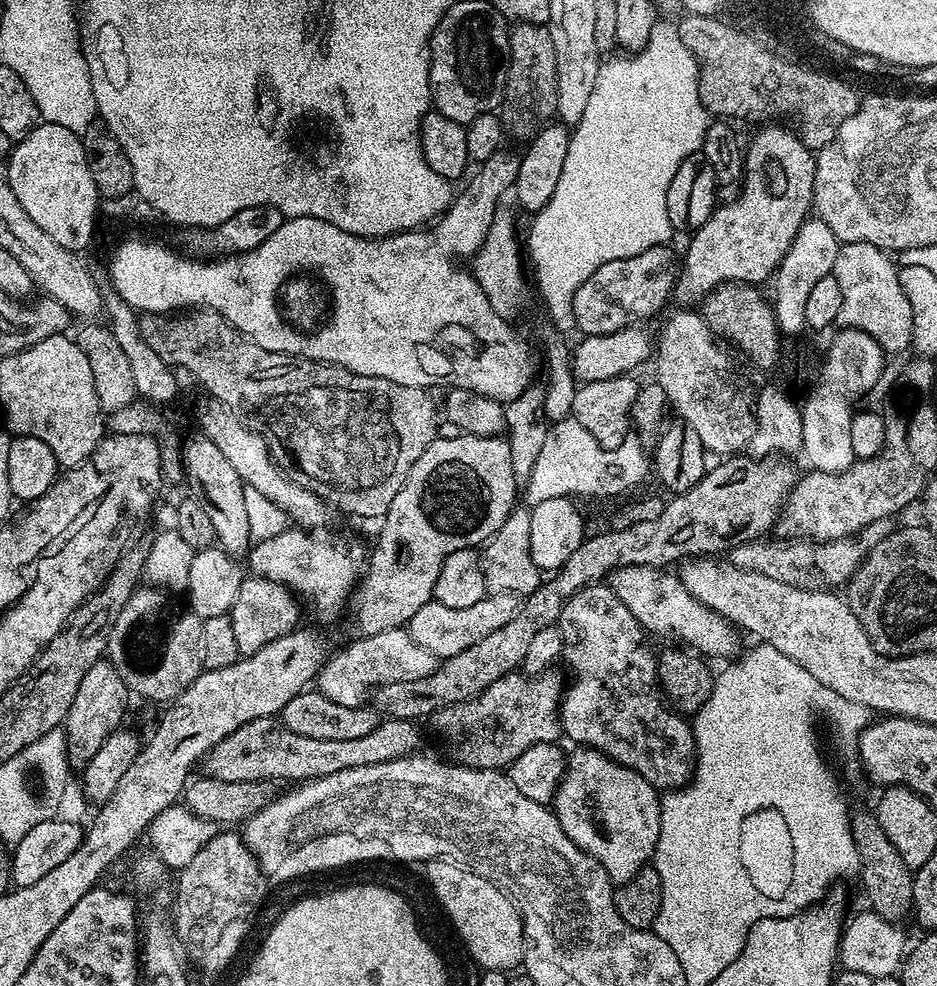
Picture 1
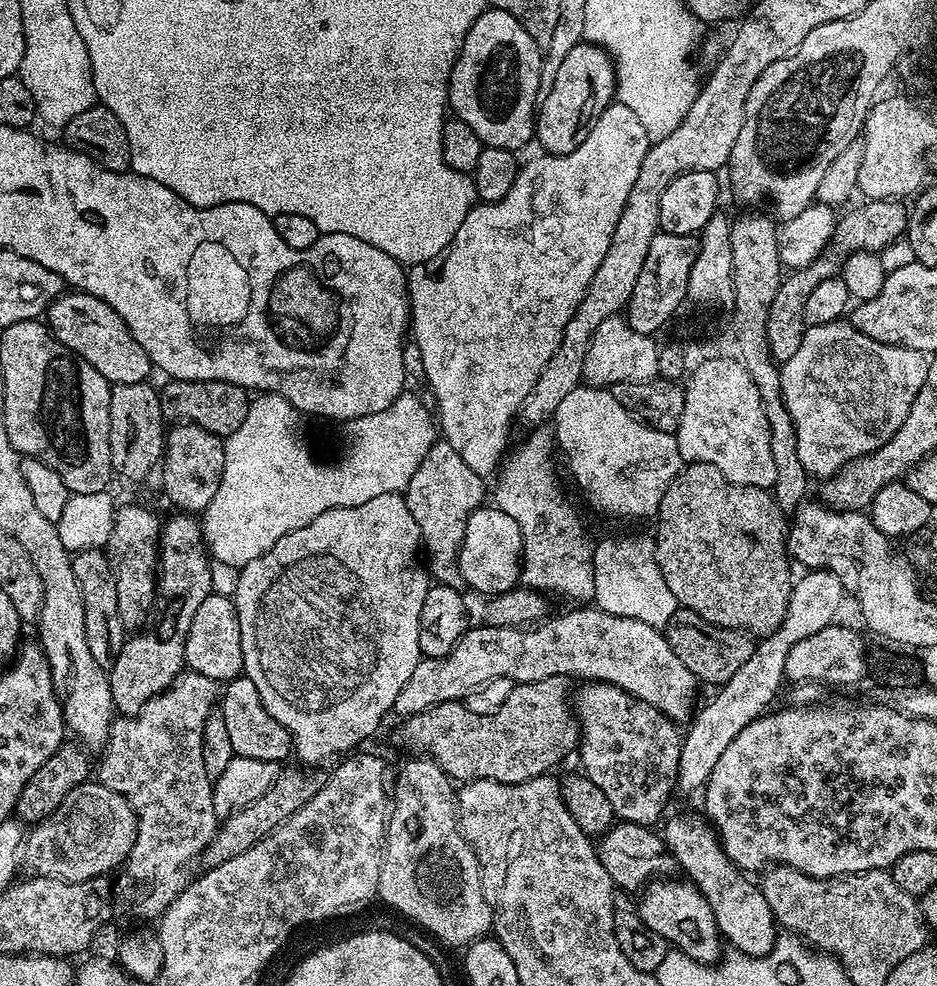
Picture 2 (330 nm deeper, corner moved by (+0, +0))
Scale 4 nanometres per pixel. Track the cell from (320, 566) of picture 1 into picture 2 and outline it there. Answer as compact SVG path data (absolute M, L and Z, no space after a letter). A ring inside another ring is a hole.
M398 492L370 498L370 502L362 502L362 506L326 510L326 514L318 514L314 522L298 526L298 530L290 530L290 534L278 538L278 542L274 542L274 546L270 546L266 554L254 558L254 562L240 569L234 603L242 638L243 675L254 682L258 698L262 698L262 706L266 706L270 715L282 726L286 726L286 730L292 735L292 752L301 760L297 760L301 765L324 764L332 759L335 761L359 749L363 740L370 739L379 730L380 719L392 712L394 698L398 698L402 686L406 686L410 674L414 674L414 666L418 666L422 658L418 646L418 630L422 618L422 602L426 602L429 587L430 576L422 559L418 522L414 522L410 506Z

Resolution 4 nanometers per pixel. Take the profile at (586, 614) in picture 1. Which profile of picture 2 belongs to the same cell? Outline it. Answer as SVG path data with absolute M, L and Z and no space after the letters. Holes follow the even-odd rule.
M616 684L581 685L574 692L574 711L580 723L578 757L584 763L583 775L610 798L610 806L623 823L659 825L668 799L677 791L682 739L677 721Z

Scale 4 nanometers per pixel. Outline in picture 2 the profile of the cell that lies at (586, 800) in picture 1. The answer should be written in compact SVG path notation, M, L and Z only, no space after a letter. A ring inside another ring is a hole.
M657 878L644 885L638 896L642 922L646 922L650 930L662 934L662 938L666 938L675 951L703 964L715 965L722 956L722 937L709 902L687 879L672 879L676 878Z

